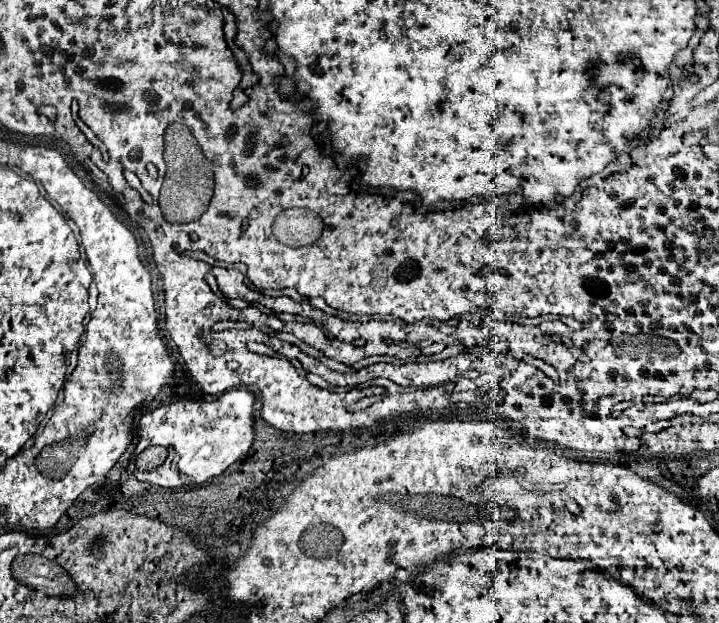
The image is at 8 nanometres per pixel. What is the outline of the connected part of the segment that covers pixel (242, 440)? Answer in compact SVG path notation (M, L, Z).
M229 390L213 400L177 400L159 406L151 412L143 412L137 424L139 442L135 454L143 452L151 444L161 444L169 448L169 456L157 468L157 472L153 472L153 478L139 478L139 480L161 488L179 488L179 486L199 486L215 476L221 476L235 460L245 456L245 452L253 442L253 402L255 396L249 390Z

